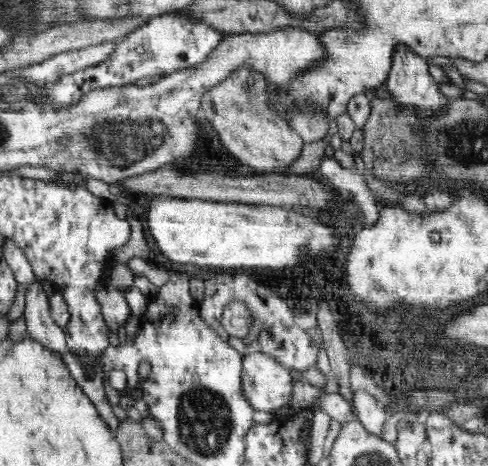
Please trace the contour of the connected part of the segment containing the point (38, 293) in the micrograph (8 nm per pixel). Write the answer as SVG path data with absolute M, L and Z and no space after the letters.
M40 279L27 286L23 316L27 326L27 337L40 342L46 348L61 354L67 349L63 328L51 317L49 298Z

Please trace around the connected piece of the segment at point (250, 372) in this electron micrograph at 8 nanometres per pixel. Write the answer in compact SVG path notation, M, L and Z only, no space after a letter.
M263 352L243 355L243 392L251 407L274 412L289 404L294 386L290 369Z

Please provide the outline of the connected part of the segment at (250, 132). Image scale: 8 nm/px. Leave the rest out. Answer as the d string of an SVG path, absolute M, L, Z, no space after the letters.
M254 65L240 66L228 78L204 93L200 113L216 130L234 163L252 166L262 175L271 175L290 168L300 156L305 143L290 124L272 113L272 107L268 107L266 101L264 82L263 73Z

